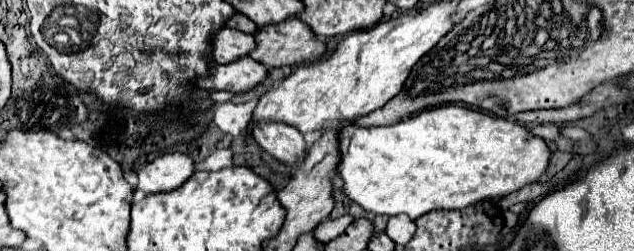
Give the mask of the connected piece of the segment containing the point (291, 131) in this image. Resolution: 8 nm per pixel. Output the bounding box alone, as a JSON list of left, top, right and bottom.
[251,122,305,164]

